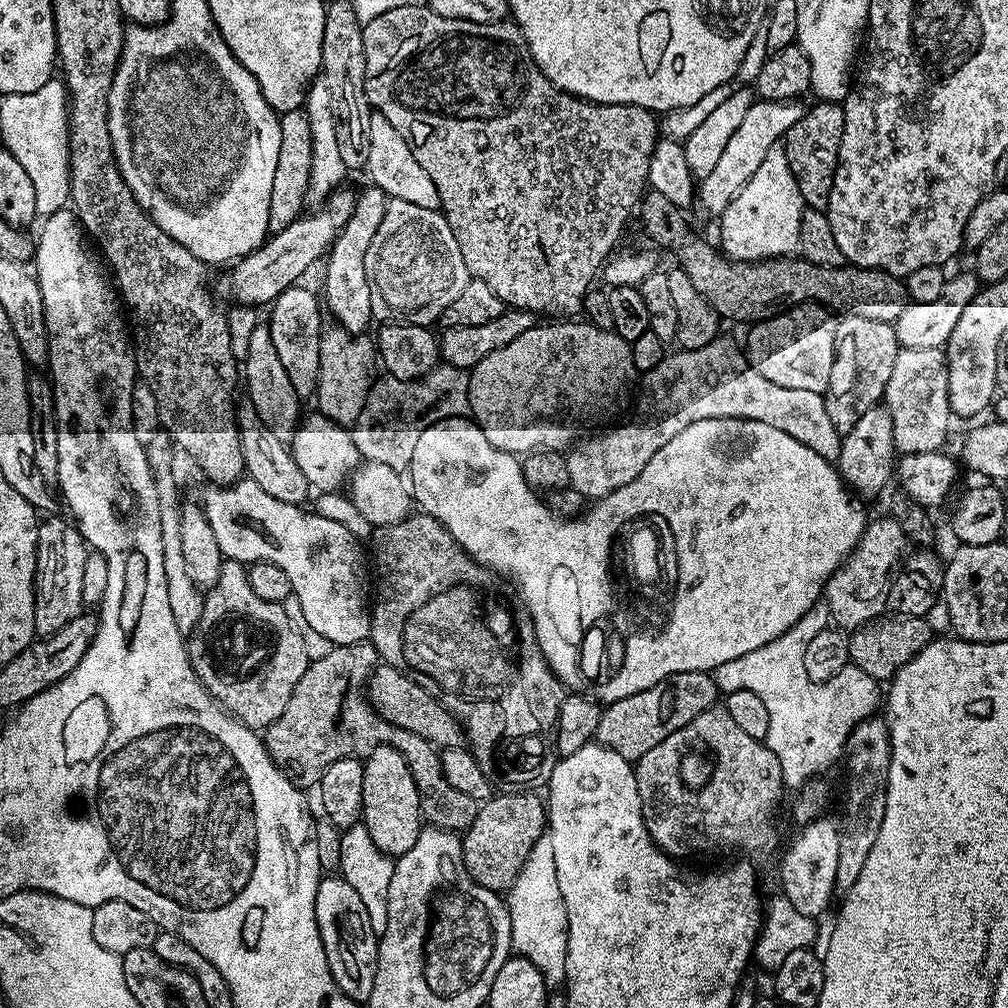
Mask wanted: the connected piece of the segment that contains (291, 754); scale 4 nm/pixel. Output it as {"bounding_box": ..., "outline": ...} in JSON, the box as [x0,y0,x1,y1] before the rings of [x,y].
{"bounding_box":[263,640,480,834],"outline":[[[368,640],[335,645],[330,650],[330,654],[311,661],[302,678],[298,678],[298,686],[294,686],[294,694],[290,694],[290,702],[286,702],[286,710],[282,710],[282,718],[278,718],[270,727],[263,729],[264,747],[268,749],[270,758],[280,767],[291,784],[295,784],[301,790],[308,790],[311,784],[312,787],[319,785],[322,774],[326,774],[326,770],[334,762],[342,758],[363,761],[364,757],[380,744],[394,746],[394,750],[398,750],[402,758],[406,758],[406,766],[410,766],[410,774],[414,774],[414,786],[418,786],[421,817],[431,827],[457,834],[463,833],[474,822],[480,804],[474,798],[454,790],[454,786],[450,786],[450,782],[444,780],[444,776],[440,773],[440,752],[427,740],[410,734],[410,730],[402,730],[402,726],[394,726],[386,722],[372,709],[372,705],[366,699],[366,685],[378,661],[379,656]]]}

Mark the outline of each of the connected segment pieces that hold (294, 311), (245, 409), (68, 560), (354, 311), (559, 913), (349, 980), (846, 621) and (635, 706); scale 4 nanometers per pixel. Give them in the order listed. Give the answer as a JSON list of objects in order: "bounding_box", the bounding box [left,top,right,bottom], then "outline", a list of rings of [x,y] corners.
[{"bounding_box":[266,286,322,398],"outline":[[[293,286],[287,288],[277,300],[272,301],[270,305],[270,311],[272,311],[272,313],[269,314],[268,321],[266,321],[266,327],[270,332],[270,338],[274,342],[274,350],[278,350],[278,362],[282,362],[282,366],[286,366],[286,374],[290,374],[290,382],[294,386],[297,396],[301,398],[307,398],[307,396],[311,397],[316,391],[316,383],[320,380],[320,337],[322,335],[322,323],[320,324],[320,308],[322,312],[321,301],[318,299],[317,293],[315,296],[310,289],[304,287],[305,286]]]},{"bounding_box":[236,402,310,505],"outline":[[[240,402],[236,406],[236,425],[238,426],[238,438],[242,442],[242,458],[247,479],[252,484],[262,486],[266,494],[278,498],[278,502],[290,502],[303,505],[304,499],[310,495],[310,489],[306,482],[306,474],[298,470],[298,462],[294,462],[289,445],[282,441],[281,433],[273,432],[270,426],[258,418],[258,410],[250,402]]]},{"bounding_box":[34,516,90,638],"outline":[[[60,516],[41,519],[36,530],[34,630],[40,638],[62,630],[66,622],[74,622],[86,608],[82,598],[82,566],[86,566],[90,549],[75,523],[65,520]]]},{"bounding_box":[322,186,389,334],"outline":[[[368,186],[368,189],[357,195],[356,205],[350,214],[350,218],[346,222],[344,229],[337,234],[336,241],[332,247],[328,249],[326,263],[324,268],[324,296],[322,292],[322,300],[332,311],[332,316],[337,325],[345,328],[350,333],[360,334],[368,323],[373,323],[374,313],[370,306],[370,286],[366,282],[366,250],[370,250],[370,242],[374,242],[374,234],[378,234],[378,226],[382,226],[382,214],[386,214],[386,206],[388,205],[389,197],[385,196],[384,192],[375,186]]]},{"bounding_box":[506,835,568,990],"outline":[[[551,835],[538,838],[534,850],[526,858],[518,878],[506,893],[506,903],[510,914],[513,953],[524,956],[544,976],[550,990],[566,981],[566,942],[568,941],[568,915],[558,890],[558,870],[554,866],[554,842]]]},{"bounding_box":[314,874,379,1002],"outline":[[[328,874],[323,877],[318,886],[318,894],[314,902],[314,914],[318,922],[320,937],[324,943],[324,957],[328,959],[332,981],[346,993],[350,999],[357,1002],[367,1002],[370,990],[374,990],[374,974],[376,973],[376,959],[379,954],[378,938],[370,926],[370,917],[366,914],[366,906],[362,906],[357,892],[350,887],[339,874]]]},{"bounding_box":[822,514,910,630],"outline":[[[888,514],[883,516],[881,520],[867,521],[862,538],[856,543],[856,549],[824,585],[822,600],[828,605],[831,623],[837,629],[855,630],[885,615],[888,586],[909,551],[910,543],[898,522]]]},{"bounding_box":[595,672,718,762],"outline":[[[675,672],[662,682],[650,686],[650,690],[642,690],[638,694],[630,694],[630,698],[622,698],[618,702],[607,705],[600,713],[595,743],[604,748],[614,750],[614,754],[622,754],[622,758],[635,762],[642,754],[654,750],[662,738],[670,738],[674,730],[686,726],[686,722],[694,722],[698,714],[707,708],[717,707],[718,686],[711,672]]]}]

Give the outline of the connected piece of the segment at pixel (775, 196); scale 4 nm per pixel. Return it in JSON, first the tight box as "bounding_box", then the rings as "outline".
{"bounding_box":[719,147,806,260],"outline":[[[774,147],[770,150],[770,154],[766,154],[762,166],[758,166],[758,170],[754,170],[752,179],[754,182],[742,186],[742,190],[728,203],[727,208],[719,217],[719,220],[721,219],[719,247],[731,260],[759,257],[763,253],[760,252],[763,248],[768,248],[767,255],[772,258],[791,257],[800,247],[798,234],[806,205],[798,190],[798,182],[794,182],[794,174],[790,174],[790,162],[786,162],[783,147]]]}

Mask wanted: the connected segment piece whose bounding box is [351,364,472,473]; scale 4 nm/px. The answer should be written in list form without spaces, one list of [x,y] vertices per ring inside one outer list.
[[[442,364],[419,380],[404,381],[387,374],[377,377],[365,396],[363,410],[356,416],[351,433],[365,461],[384,464],[398,473],[412,464],[417,438],[438,421],[465,419],[471,415],[470,372]]]

